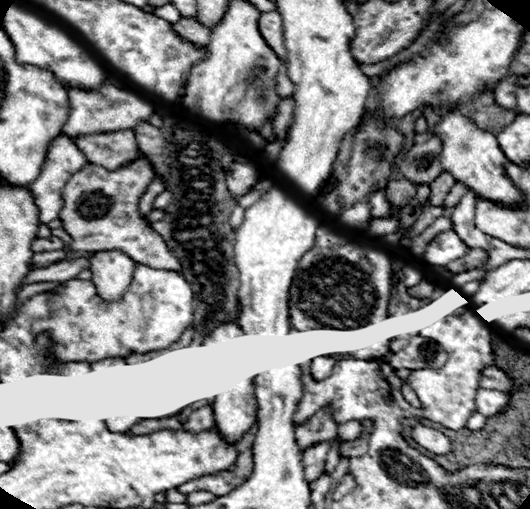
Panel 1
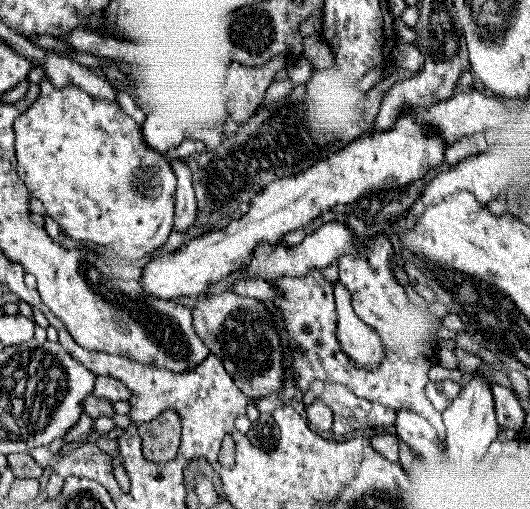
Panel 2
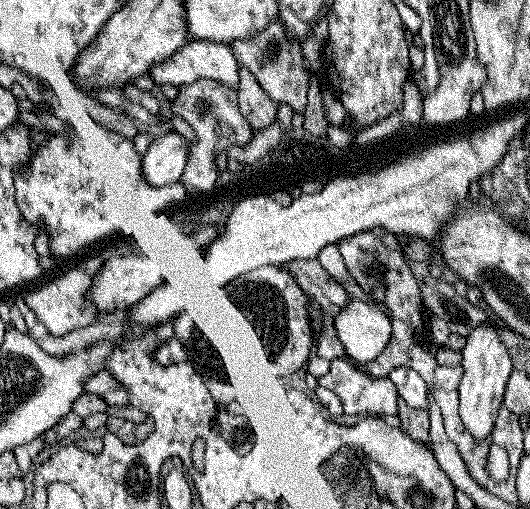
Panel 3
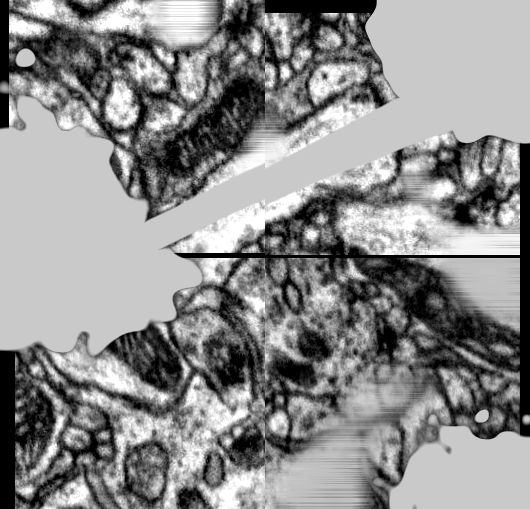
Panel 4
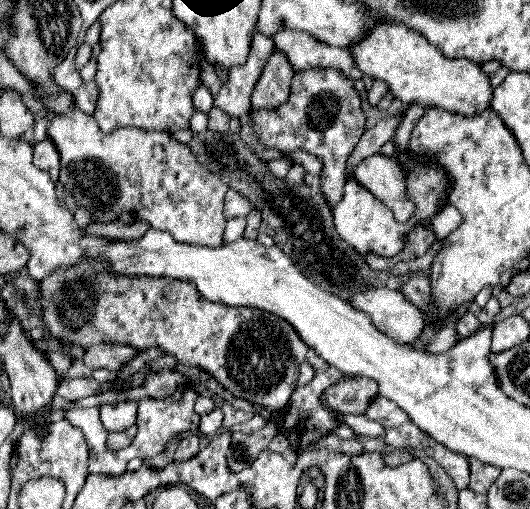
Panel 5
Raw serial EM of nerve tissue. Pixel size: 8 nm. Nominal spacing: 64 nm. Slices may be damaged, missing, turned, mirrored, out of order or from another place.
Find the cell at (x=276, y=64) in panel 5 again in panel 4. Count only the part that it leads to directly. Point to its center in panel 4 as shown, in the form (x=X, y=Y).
(x=191, y=78)

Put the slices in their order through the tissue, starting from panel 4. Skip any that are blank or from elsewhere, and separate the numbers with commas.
4, 2, 3, 1, 5

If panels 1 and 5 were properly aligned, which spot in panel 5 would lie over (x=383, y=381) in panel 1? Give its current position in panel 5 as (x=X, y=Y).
(x=291, y=431)

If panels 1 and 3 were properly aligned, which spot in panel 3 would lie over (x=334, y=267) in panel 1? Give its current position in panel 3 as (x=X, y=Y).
(x=275, y=298)

